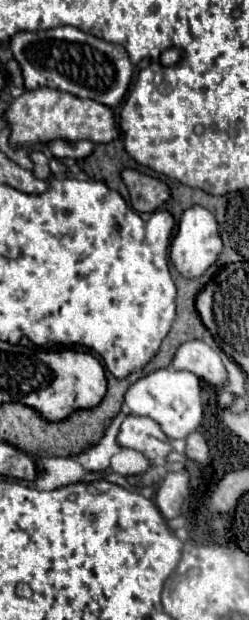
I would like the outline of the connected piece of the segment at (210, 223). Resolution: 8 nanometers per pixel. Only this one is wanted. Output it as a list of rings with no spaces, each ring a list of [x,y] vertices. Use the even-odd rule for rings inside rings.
[[[191,206],[183,212],[181,216],[181,222],[179,222],[179,228],[177,228],[177,234],[171,242],[171,262],[175,266],[175,270],[183,276],[183,278],[199,278],[205,274],[205,270],[219,258],[223,250],[223,240],[221,240],[221,234],[219,234],[219,224],[215,220],[215,216],[207,210],[207,208],[201,208],[201,206]]]

